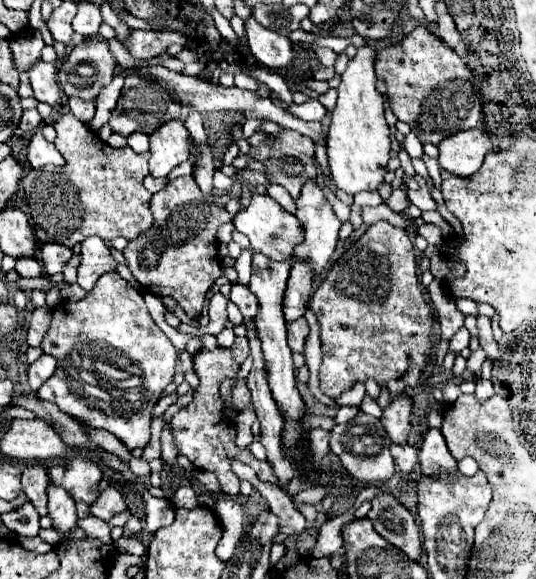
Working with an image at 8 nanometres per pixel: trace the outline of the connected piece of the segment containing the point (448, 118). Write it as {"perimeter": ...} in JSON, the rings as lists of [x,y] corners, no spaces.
{"perimeter":[[[424,25],[378,49],[376,75],[384,79],[394,115],[408,123],[422,143],[438,145],[458,131],[478,127],[482,121],[482,101],[472,69]]]}

